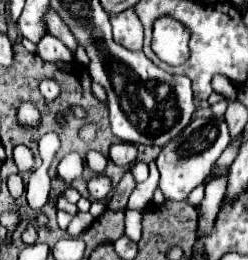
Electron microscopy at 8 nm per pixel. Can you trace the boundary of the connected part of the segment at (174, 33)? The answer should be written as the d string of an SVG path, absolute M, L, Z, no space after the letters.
M161 16L153 22L153 52L171 64L181 66L189 58L189 36L187 26L171 16Z

